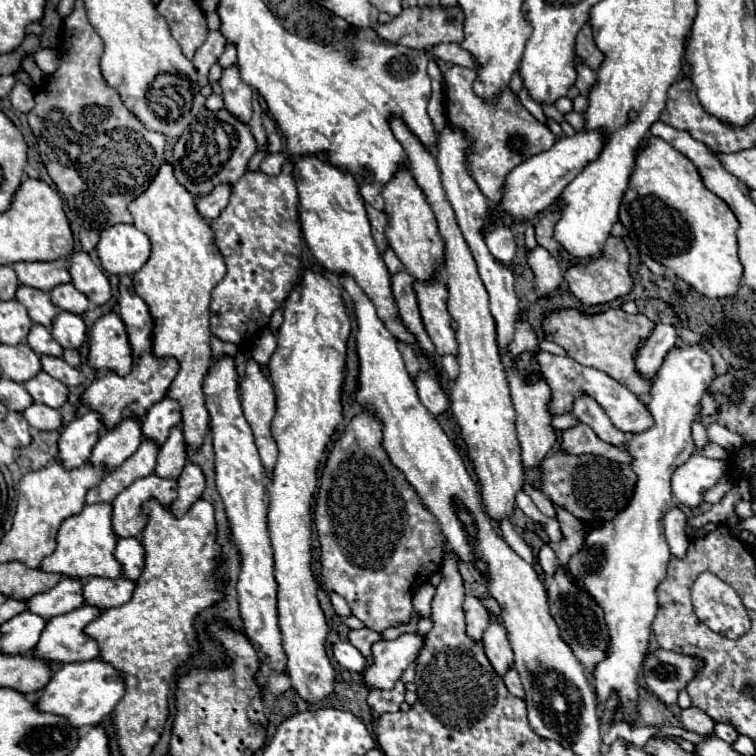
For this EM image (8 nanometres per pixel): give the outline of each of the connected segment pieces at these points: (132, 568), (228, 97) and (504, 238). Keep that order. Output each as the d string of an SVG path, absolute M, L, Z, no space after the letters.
M135 537L119 539L113 557L115 557L115 561L119 561L125 579L135 581L141 575L141 569L145 565L145 551L143 551L139 539L135 539Z
M229 67L223 71L223 77L219 79L221 85L221 95L223 95L223 103L225 103L225 111L229 111L235 119L239 119L241 123L249 123L251 115L253 115L253 91L249 85L245 85L239 79L237 67Z
M501 225L501 229L493 229L493 233L489 233L489 237L485 237L485 243L487 243L491 255L495 257L495 261L499 261L505 267L511 265L517 247L513 241L513 233L507 225Z

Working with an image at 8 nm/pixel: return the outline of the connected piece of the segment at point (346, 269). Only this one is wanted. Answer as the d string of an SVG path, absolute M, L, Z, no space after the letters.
M317 155L297 157L293 163L293 179L299 191L299 223L305 243L309 245L313 257L333 273L349 273L355 277L357 285L375 303L377 315L385 327L401 341L415 341L415 337L403 327L397 315L395 299L391 295L391 275L373 243L369 219L365 213L365 201L359 191L359 183L353 173L331 165Z

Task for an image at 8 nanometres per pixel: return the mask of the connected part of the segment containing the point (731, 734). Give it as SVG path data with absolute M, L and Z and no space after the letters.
M715 723L713 735L719 737L719 739L723 739L725 743L733 743L739 737L739 733L735 731L735 727L729 725L729 723Z

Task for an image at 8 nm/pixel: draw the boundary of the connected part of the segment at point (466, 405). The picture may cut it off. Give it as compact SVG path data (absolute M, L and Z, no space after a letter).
M389 117L389 125L407 153L407 167L415 183L423 191L427 203L431 205L431 211L437 219L439 235L445 243L443 277L449 291L447 309L451 319L457 323L455 337L459 343L459 375L451 387L451 413L469 447L469 457L473 461L477 483L481 487L483 505L487 513L499 521L513 513L515 493L521 491L521 485L525 483L525 469L521 463L521 447L515 435L515 409L509 397L507 377L499 357L495 321L489 311L489 295L477 273L471 249L461 235L453 207L441 187L441 175L435 155L419 141L419 137L405 125L401 117Z

